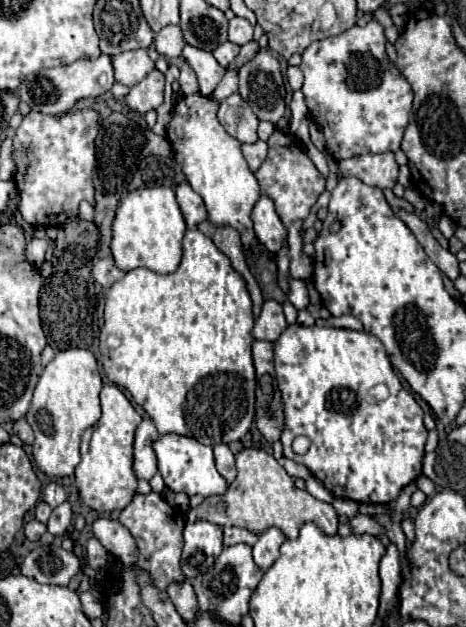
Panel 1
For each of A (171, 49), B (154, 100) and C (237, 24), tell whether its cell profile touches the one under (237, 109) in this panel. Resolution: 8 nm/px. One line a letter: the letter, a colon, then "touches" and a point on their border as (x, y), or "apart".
A: apart
B: apart
C: apart

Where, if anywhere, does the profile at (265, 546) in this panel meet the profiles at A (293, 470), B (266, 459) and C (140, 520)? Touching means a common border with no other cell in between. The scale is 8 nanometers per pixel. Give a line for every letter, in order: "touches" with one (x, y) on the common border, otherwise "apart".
A: apart
B: touches (277, 528)
C: apart

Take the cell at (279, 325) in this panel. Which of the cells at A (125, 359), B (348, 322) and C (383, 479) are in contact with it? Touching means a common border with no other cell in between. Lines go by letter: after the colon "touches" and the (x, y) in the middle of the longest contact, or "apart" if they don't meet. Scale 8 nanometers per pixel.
A: touches (251, 330)
B: apart
C: touches (281, 333)

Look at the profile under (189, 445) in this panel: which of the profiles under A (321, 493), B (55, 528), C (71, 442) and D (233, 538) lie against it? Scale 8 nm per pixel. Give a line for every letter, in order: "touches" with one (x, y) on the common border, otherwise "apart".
A: apart
B: apart
C: apart
D: apart

